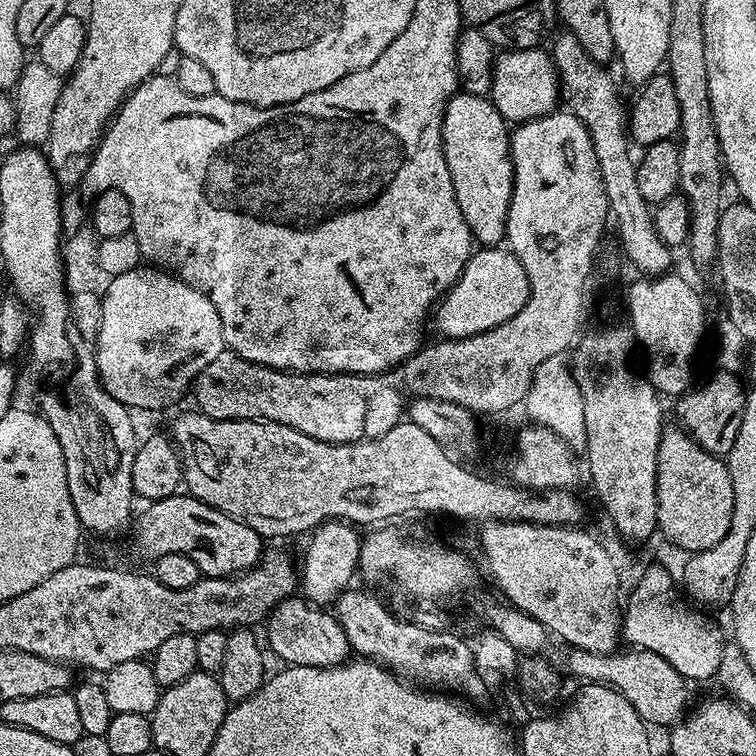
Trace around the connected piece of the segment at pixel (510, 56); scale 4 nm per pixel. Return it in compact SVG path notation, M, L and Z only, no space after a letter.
M543 47L513 48L504 50L495 57L492 66L492 91L490 99L509 122L533 120L539 116L547 116L549 112L557 111L561 103L560 79L556 68L552 65L551 55L543 52Z

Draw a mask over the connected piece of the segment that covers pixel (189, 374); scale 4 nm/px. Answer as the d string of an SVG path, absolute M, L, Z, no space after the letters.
M141 266L130 270L126 274L118 274L111 277L107 283L108 289L102 292L101 326L94 345L96 369L100 371L100 379L104 381L104 389L119 404L124 404L129 410L137 410L136 408L164 408L167 404L174 403L187 388L189 391L193 387L194 381L200 375L200 372L206 370L206 366L210 366L210 362L214 362L214 358L218 358L226 351L224 335L222 334L222 318L218 318L218 310L214 310L214 302L210 302L210 298L206 298L206 294L202 294L195 286L187 284L179 276L174 276L171 272L161 270L155 266Z

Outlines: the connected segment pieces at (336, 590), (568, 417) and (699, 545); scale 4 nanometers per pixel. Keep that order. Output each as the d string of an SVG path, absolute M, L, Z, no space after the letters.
M338 519L325 520L314 529L310 536L312 541L304 552L304 572L302 568L298 580L305 600L311 604L332 606L342 593L348 591L353 583L352 575L355 577L360 567L362 536L356 532L359 531L348 521Z
M561 354L554 358L546 358L538 370L534 370L534 378L530 382L530 390L526 394L522 411L529 416L533 425L552 432L573 452L580 454L587 446L585 411L583 398L579 390L579 382L573 365L568 365L569 357Z
M673 426L672 429L669 427L661 434L657 452L656 494L659 535L662 534L670 543L677 544L684 554L710 550L710 546L718 546L718 542L726 538L734 510L734 490L727 463L721 457L702 450L702 446L698 446L698 442L694 442L679 426Z

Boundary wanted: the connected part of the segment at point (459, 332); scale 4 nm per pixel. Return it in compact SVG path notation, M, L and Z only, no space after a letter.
M484 246L473 251L458 282L445 296L440 297L434 309L434 324L441 337L449 340L482 334L502 322L510 322L530 298L530 282L522 262L504 246Z

